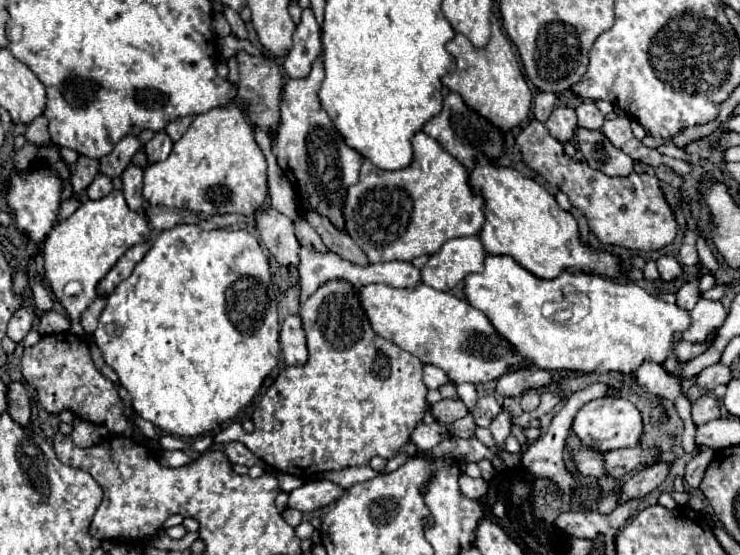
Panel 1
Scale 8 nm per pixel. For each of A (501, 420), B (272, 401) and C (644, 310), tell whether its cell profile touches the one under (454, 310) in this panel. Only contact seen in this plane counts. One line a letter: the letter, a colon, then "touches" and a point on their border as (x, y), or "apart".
A: apart
B: touches (381, 335)
C: touches (499, 333)

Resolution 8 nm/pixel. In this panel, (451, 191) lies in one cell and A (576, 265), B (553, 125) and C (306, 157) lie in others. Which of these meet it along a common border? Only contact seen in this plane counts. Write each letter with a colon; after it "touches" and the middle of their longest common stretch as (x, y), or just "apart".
A: touches (483, 200)
B: apart
C: touches (346, 195)

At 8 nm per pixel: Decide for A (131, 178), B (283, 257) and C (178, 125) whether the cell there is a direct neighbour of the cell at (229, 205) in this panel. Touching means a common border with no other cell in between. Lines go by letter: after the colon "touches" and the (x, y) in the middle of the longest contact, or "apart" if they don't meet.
A: touches (142, 184)
B: touches (258, 211)
C: touches (185, 130)

